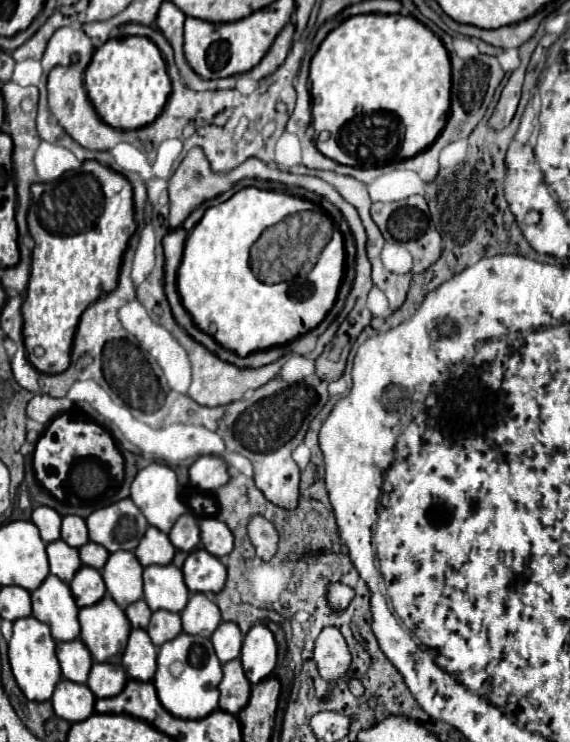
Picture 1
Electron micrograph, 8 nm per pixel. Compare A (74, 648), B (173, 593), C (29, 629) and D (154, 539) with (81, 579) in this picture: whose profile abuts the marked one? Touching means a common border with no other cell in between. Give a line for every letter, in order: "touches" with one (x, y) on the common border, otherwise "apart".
A: apart
B: apart
C: apart
D: apart

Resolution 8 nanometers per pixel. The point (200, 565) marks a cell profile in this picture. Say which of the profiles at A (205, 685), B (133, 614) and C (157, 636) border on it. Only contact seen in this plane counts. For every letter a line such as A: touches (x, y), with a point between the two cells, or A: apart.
A: apart
B: apart
C: apart

